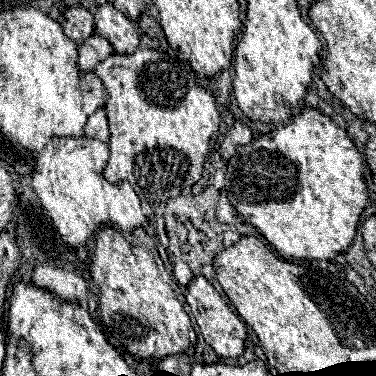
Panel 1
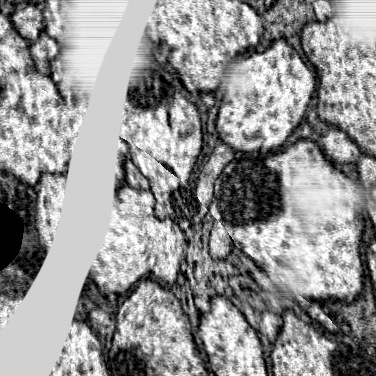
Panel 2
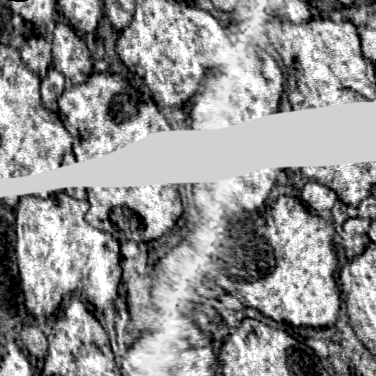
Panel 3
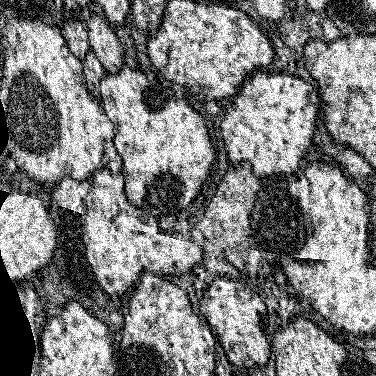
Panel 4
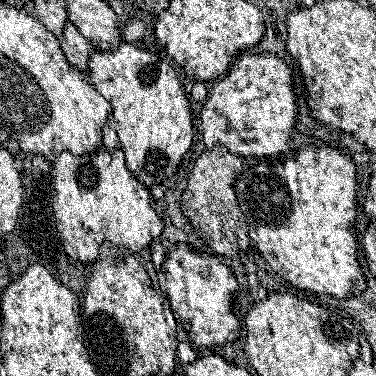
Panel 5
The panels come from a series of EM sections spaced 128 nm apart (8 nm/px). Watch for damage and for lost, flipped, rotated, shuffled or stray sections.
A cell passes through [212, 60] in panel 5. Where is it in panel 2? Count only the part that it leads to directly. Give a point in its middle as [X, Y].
[201, 28]

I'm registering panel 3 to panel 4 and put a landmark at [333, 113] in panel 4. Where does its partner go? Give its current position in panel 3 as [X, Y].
[293, 97]

